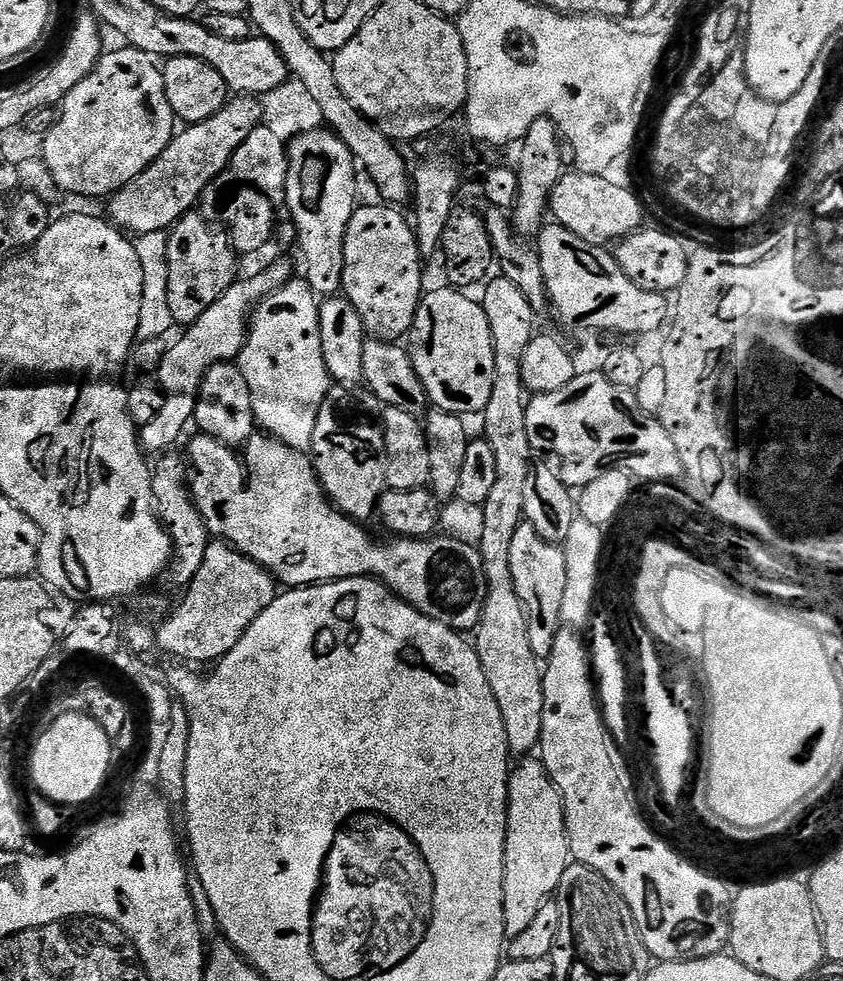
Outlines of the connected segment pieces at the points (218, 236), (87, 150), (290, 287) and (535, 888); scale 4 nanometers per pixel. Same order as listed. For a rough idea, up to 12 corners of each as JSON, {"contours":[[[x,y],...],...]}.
{"contours":[[[193,210],[168,232],[169,308],[193,324],[238,279],[227,235]],[[105,51],[43,137],[61,193],[108,198],[177,128],[157,61]],[[302,278],[256,305],[238,367],[256,423],[312,447],[330,387]],[[539,757],[508,777],[505,939],[530,926],[570,857]]]}

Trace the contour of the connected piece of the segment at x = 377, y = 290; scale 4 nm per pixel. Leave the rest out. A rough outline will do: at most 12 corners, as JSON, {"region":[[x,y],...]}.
{"region":[[357,207],[342,292],[373,337],[412,331],[426,291],[399,207]]}

